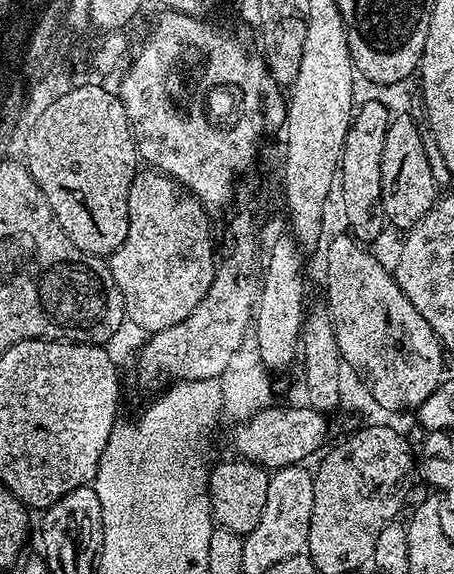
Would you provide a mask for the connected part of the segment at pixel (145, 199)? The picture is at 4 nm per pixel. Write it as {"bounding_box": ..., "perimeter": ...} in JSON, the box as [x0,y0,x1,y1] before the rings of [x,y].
{"bounding_box":[108,169,216,333],"perimeter":[[[142,169],[135,175],[132,189],[128,189],[128,237],[124,237],[120,249],[109,255],[108,262],[112,281],[116,281],[116,289],[120,289],[120,297],[124,297],[127,320],[145,333],[180,325],[180,321],[204,301],[216,274],[214,231],[206,215],[209,215],[207,208],[201,201],[163,171]]]}

